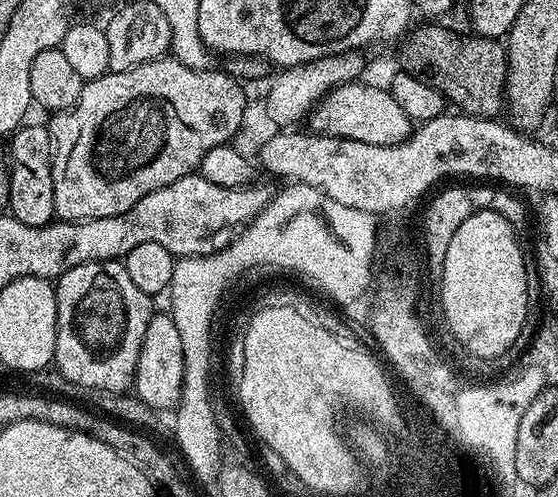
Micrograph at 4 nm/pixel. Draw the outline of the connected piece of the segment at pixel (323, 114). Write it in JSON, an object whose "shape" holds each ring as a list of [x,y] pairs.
{"shape":[[[365,81],[343,83],[330,91],[310,112],[311,130],[334,139],[366,141],[366,145],[398,145],[411,138],[413,120],[408,118],[392,96],[391,90],[371,87]]]}

